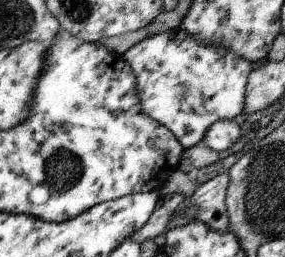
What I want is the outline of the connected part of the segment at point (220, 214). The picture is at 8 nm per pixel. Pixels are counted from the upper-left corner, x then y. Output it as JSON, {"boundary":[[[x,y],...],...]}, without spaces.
{"boundary":[[[221,173],[209,179],[208,182],[197,187],[190,198],[196,206],[195,209],[187,209],[193,212],[191,221],[206,222],[210,229],[220,233],[227,231],[231,225],[227,218],[226,193],[229,192],[230,175]]]}

